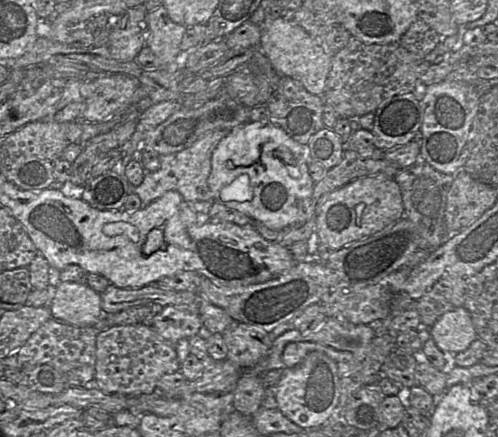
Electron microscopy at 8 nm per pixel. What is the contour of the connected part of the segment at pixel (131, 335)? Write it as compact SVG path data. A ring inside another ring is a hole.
M116 325L98 331L95 374L91 385L104 392L116 392L126 396L151 394L163 375L174 373L180 368L176 343L164 340L146 325Z

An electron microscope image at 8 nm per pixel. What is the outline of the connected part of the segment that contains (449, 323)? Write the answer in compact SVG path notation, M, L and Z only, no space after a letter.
M458 306L444 313L430 328L431 339L443 353L457 354L478 338L471 319Z

